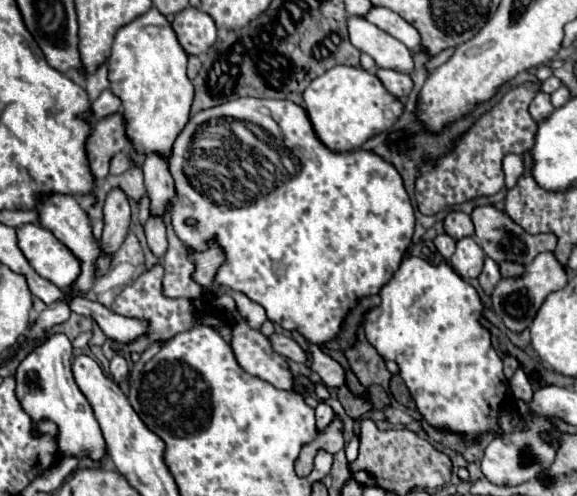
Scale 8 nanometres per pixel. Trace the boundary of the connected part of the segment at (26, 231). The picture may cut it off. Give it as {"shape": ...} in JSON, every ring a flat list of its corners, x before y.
{"shape":[[39,224,19,226,17,244,33,270,61,290,67,290,81,272,81,266,71,250,61,244,51,230]]}

